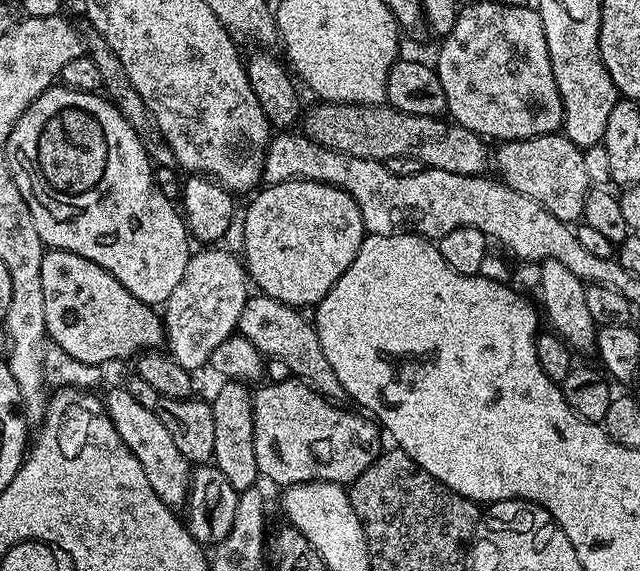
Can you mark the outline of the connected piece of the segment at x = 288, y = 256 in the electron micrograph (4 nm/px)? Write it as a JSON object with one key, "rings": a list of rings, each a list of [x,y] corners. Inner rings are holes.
{"rings":[[[297,178],[294,182],[280,182],[274,186],[266,185],[264,189],[258,189],[252,195],[253,203],[243,211],[243,261],[250,283],[260,293],[288,306],[316,307],[323,300],[323,296],[331,292],[339,276],[343,276],[343,272],[351,268],[361,241],[367,236],[359,204],[355,204],[355,200],[346,190],[322,182],[308,182],[302,178]]]}

